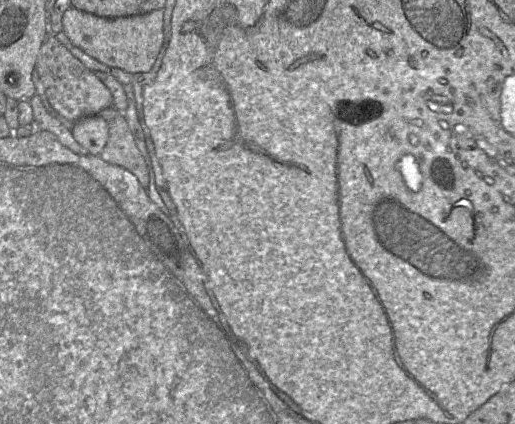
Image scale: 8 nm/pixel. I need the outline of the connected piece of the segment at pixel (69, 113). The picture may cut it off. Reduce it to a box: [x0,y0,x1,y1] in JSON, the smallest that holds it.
[35,21,113,122]

